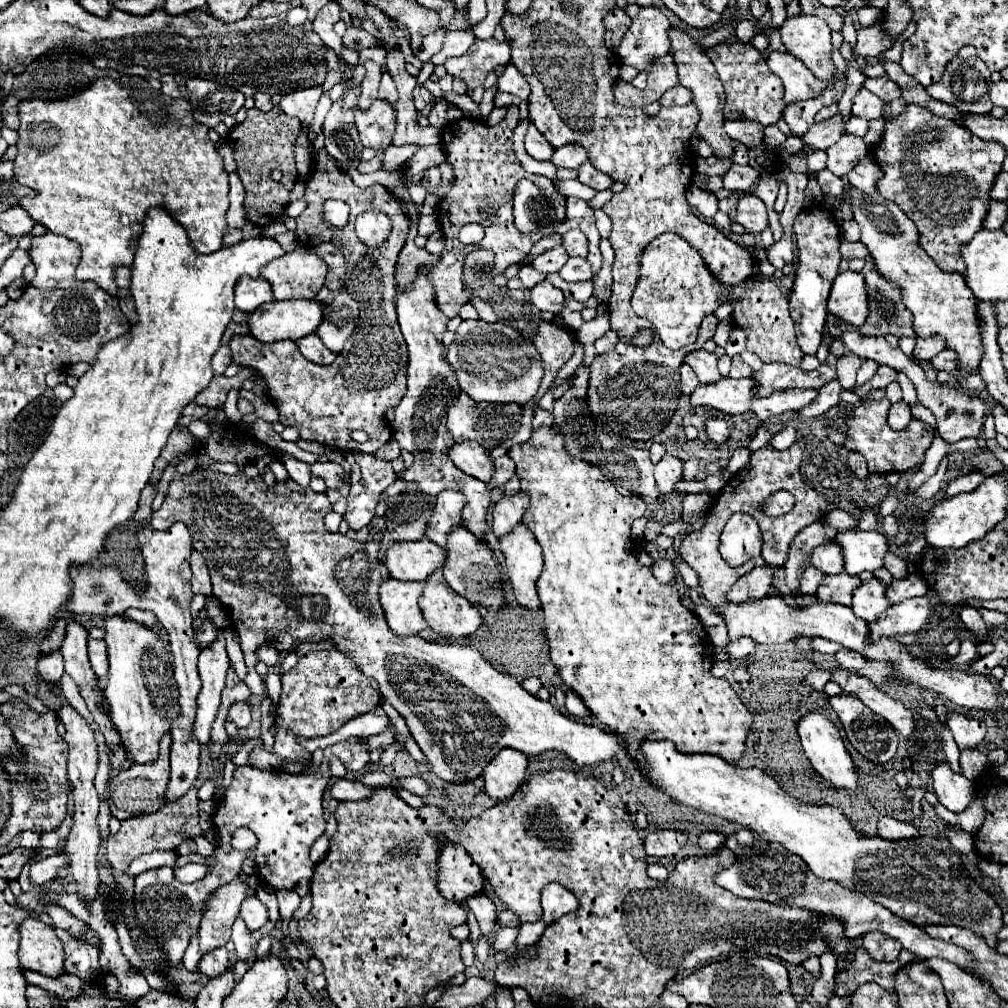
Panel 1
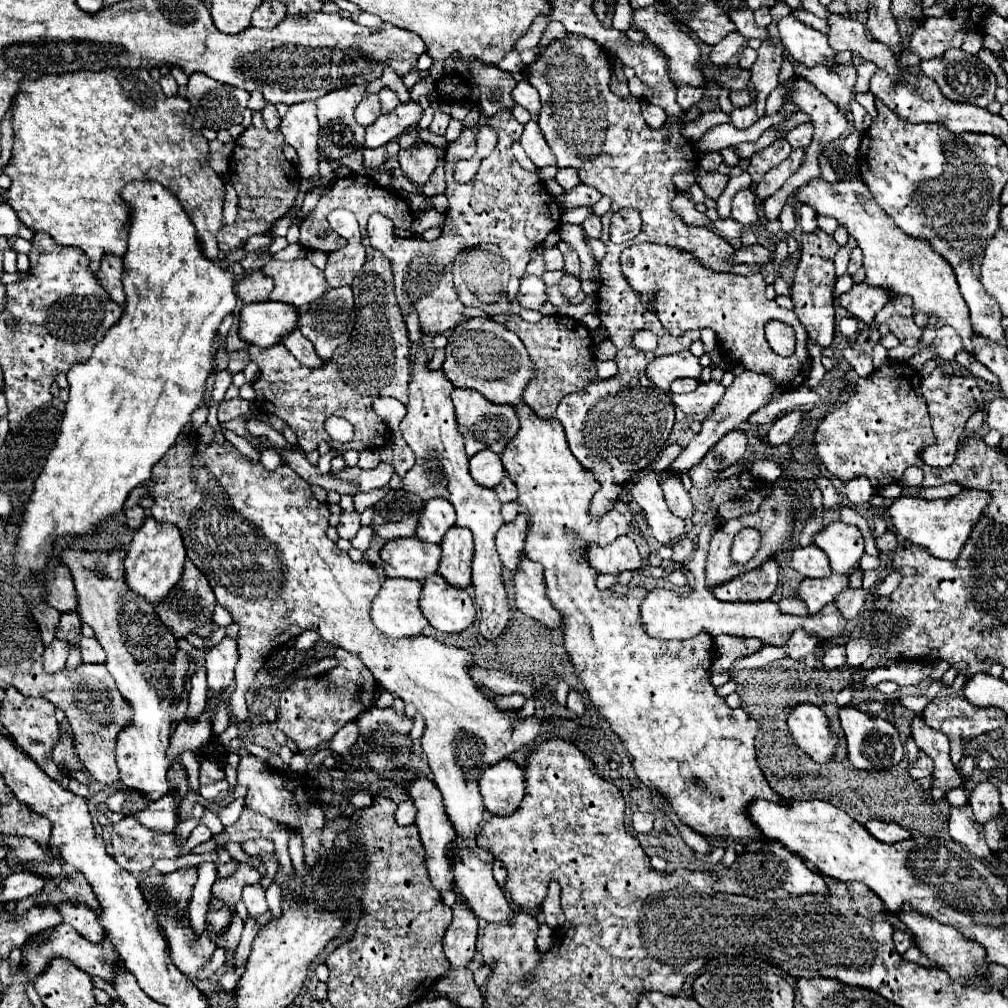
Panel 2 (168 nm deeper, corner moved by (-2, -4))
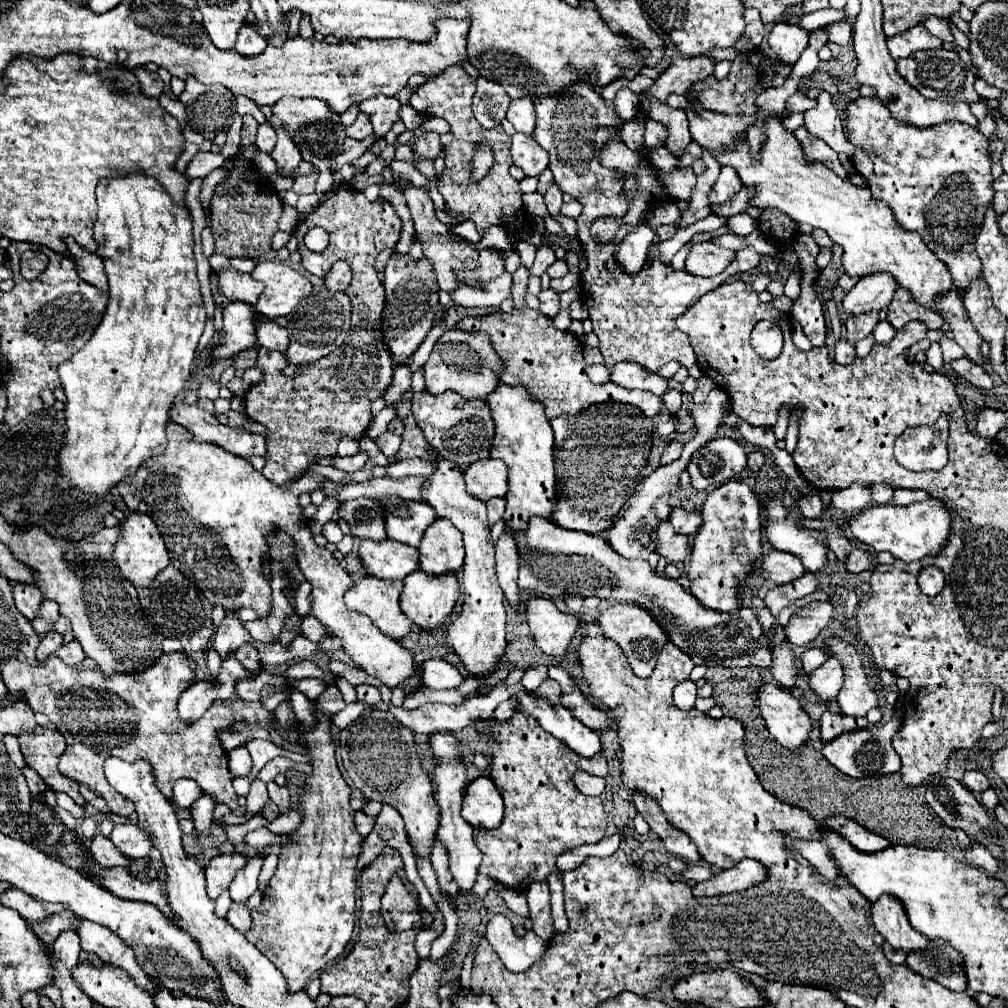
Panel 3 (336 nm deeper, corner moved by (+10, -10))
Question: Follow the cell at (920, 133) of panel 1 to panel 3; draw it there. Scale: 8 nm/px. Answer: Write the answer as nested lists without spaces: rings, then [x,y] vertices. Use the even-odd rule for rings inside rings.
[[[873,96],[873,98],[857,98],[853,100],[851,104],[847,104],[847,112],[849,112],[849,120],[847,120],[847,140],[855,146],[855,156],[851,158],[853,162],[853,168],[867,180],[867,186],[871,190],[871,196],[873,200],[883,200],[889,204],[889,208],[893,210],[895,214],[895,220],[901,224],[903,230],[909,230],[909,232],[917,232],[923,242],[927,244],[927,248],[931,248],[931,252],[935,252],[935,256],[939,256],[941,262],[945,262],[945,266],[949,268],[951,272],[951,278],[953,278],[953,290],[963,296],[969,288],[969,284],[973,280],[977,280],[981,276],[981,260],[975,252],[975,236],[979,234],[979,228],[983,224],[983,218],[985,218],[985,212],[993,200],[993,176],[991,176],[991,156],[989,156],[989,140],[975,128],[971,128],[969,124],[963,124],[963,122],[947,122],[947,124],[939,124],[935,128],[911,128],[909,124],[895,124],[895,120],[891,120],[891,114],[887,114],[887,108],[883,108],[883,104],[879,104],[879,98]]]

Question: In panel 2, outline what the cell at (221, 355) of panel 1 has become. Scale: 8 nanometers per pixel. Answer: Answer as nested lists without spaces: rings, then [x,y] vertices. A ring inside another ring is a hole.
[[[237,350],[237,352],[233,352],[233,354],[229,356],[229,368],[227,368],[227,370],[231,370],[233,374],[237,374],[237,372],[241,372],[247,364],[249,364],[249,354],[247,354],[247,350]]]

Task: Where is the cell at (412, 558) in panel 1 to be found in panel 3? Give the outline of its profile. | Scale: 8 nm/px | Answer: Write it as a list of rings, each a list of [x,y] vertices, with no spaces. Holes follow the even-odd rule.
[[[361,540],[359,558],[367,574],[381,580],[405,580],[419,568],[419,550],[393,540]]]

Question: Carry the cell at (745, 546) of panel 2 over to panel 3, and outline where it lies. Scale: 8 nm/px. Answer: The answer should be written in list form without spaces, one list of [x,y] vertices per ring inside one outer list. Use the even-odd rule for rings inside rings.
[[[729,480],[727,484],[721,484],[713,492],[709,492],[707,500],[701,506],[701,518],[702,525],[695,532],[691,558],[687,564],[687,578],[691,582],[689,592],[707,610],[725,614],[739,612],[741,584],[749,580],[755,560],[763,556],[759,540],[761,536],[759,502],[745,482]]]

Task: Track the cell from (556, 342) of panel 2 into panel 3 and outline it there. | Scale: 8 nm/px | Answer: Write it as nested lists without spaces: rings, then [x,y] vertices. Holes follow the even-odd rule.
[[[523,308],[513,310],[511,314],[495,312],[483,318],[463,316],[457,324],[461,330],[483,330],[491,336],[491,344],[499,358],[505,364],[501,374],[501,382],[509,386],[523,386],[529,396],[545,406],[545,416],[551,420],[561,414],[575,414],[581,408],[587,408],[595,402],[627,402],[641,408],[649,418],[659,416],[663,408],[663,400],[651,392],[643,390],[627,390],[617,384],[601,384],[595,386],[587,372],[583,360],[583,346],[577,336],[571,332],[563,332],[553,326],[553,320],[543,316],[537,310]]]

